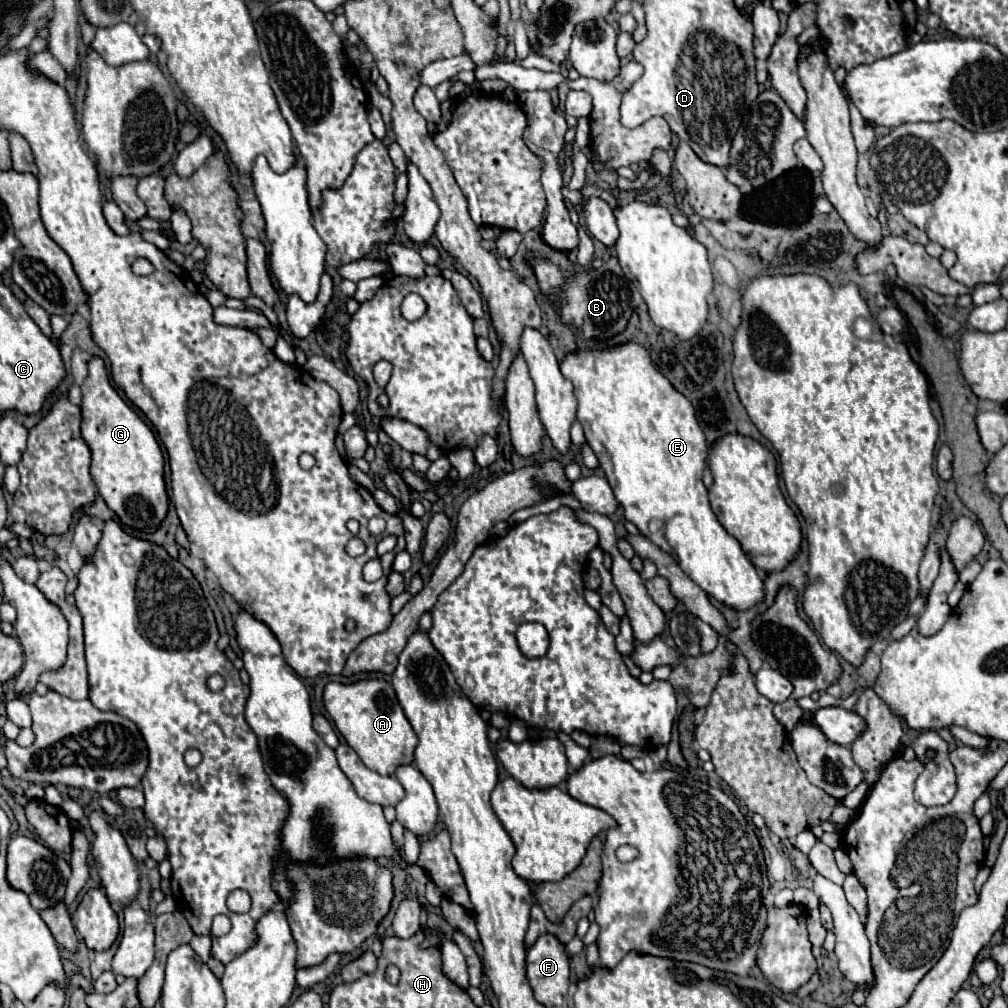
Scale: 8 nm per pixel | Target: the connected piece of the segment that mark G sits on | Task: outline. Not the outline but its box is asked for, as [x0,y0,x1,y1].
[81,357,169,533]

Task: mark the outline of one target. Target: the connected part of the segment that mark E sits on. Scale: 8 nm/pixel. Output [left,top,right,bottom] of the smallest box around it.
[561,343,763,611]

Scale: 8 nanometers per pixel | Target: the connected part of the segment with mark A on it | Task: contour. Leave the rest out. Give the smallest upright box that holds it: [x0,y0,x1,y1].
[323,679,419,775]

